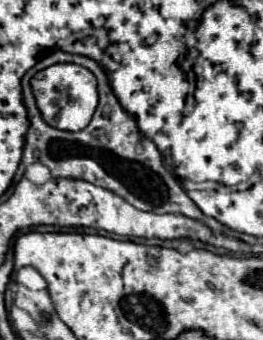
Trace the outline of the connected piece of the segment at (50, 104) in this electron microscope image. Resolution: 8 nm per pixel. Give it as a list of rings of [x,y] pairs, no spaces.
[[[53,64],[45,70],[39,70],[31,78],[31,90],[35,94],[37,108],[41,110],[41,116],[49,126],[79,132],[91,122],[97,106],[97,84],[95,76],[91,76],[87,68],[77,64]]]

